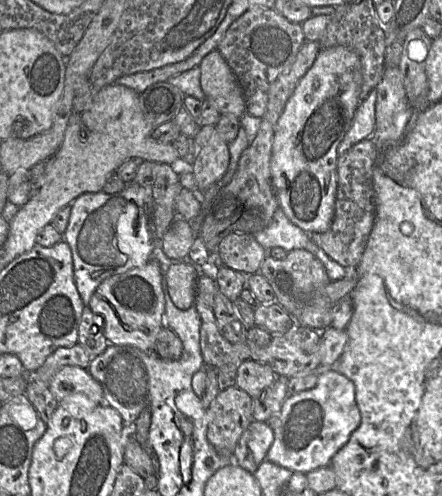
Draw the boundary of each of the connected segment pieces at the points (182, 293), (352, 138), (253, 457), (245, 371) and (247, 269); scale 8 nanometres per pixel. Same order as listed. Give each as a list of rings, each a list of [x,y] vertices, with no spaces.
[[[189,258],[183,262],[173,264],[168,269],[165,279],[173,304],[180,310],[188,310],[196,299],[199,275]]]
[[[374,88],[367,98],[360,102],[355,111],[351,126],[338,148],[339,156],[356,143],[373,135],[376,125],[376,100],[377,90]]]
[[[254,420],[235,446],[234,463],[253,474],[266,459],[273,440],[274,432],[268,422]]]
[[[246,360],[237,369],[235,386],[254,399],[270,387],[276,378],[276,374],[270,367],[256,361]]]
[[[229,234],[219,244],[221,266],[247,277],[259,272],[267,254],[251,234]]]

